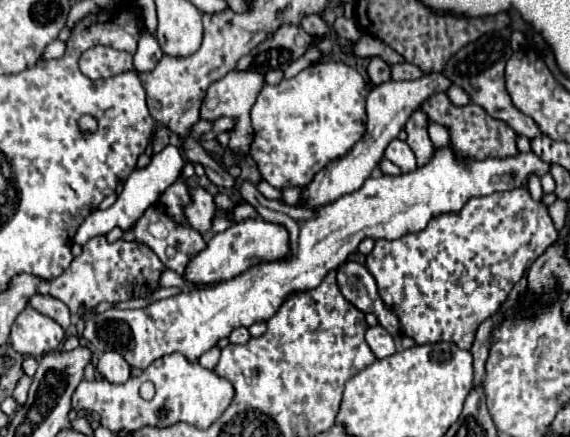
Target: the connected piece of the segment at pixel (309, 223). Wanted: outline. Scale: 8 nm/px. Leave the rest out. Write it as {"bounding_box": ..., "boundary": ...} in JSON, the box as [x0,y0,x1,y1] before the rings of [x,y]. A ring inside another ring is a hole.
{"bounding_box":[85,148,549,370],"boundary":[[[441,148],[435,152],[433,160],[415,172],[401,176],[371,176],[365,184],[327,204],[309,212],[307,208],[297,208],[281,204],[279,200],[267,200],[255,188],[253,182],[243,180],[239,192],[243,200],[251,202],[257,212],[267,212],[267,220],[281,222],[291,234],[291,258],[283,262],[263,262],[237,278],[221,282],[209,290],[187,290],[167,300],[151,302],[139,310],[111,308],[103,314],[85,312],[85,340],[99,352],[119,352],[133,368],[145,370],[153,360],[165,354],[181,352],[189,362],[197,362],[201,354],[217,344],[219,338],[227,338],[231,330],[255,322],[267,322],[269,316],[277,312],[281,300],[289,292],[317,288],[327,272],[345,264],[347,256],[357,250],[363,238],[387,238],[395,240],[411,232],[419,232],[427,222],[445,212],[457,212],[471,196],[487,196],[493,192],[515,190],[527,184],[529,174],[543,176],[549,172],[549,164],[537,154],[527,152],[515,158],[485,158],[485,160],[459,160],[451,148]]]}

